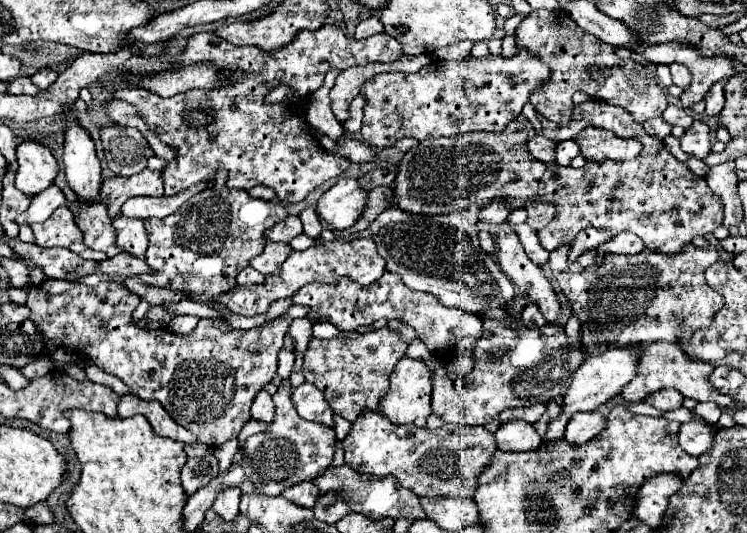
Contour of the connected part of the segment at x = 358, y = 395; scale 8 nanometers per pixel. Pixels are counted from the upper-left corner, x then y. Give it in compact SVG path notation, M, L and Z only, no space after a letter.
M388 328L374 332L340 332L330 340L312 338L304 352L302 374L326 398L330 408L346 420L354 420L360 410L378 410L378 400L388 390L388 376L406 352L406 342Z

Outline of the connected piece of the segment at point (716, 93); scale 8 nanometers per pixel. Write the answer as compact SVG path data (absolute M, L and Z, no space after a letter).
M728 76L722 78L722 80L718 80L708 90L708 94L704 96L704 100L706 100L706 114L708 116L718 116L720 110L724 108L724 86L726 86L726 80L728 80Z

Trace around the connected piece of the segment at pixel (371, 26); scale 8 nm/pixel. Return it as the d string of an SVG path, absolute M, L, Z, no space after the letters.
M370 16L370 18L362 20L362 22L356 26L356 34L354 34L354 38L364 40L372 36L372 34L378 34L378 32L382 32L382 24L380 24L380 20L378 20L376 16Z

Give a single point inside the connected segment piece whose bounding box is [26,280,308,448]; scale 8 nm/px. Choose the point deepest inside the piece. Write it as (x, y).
(207, 381)

